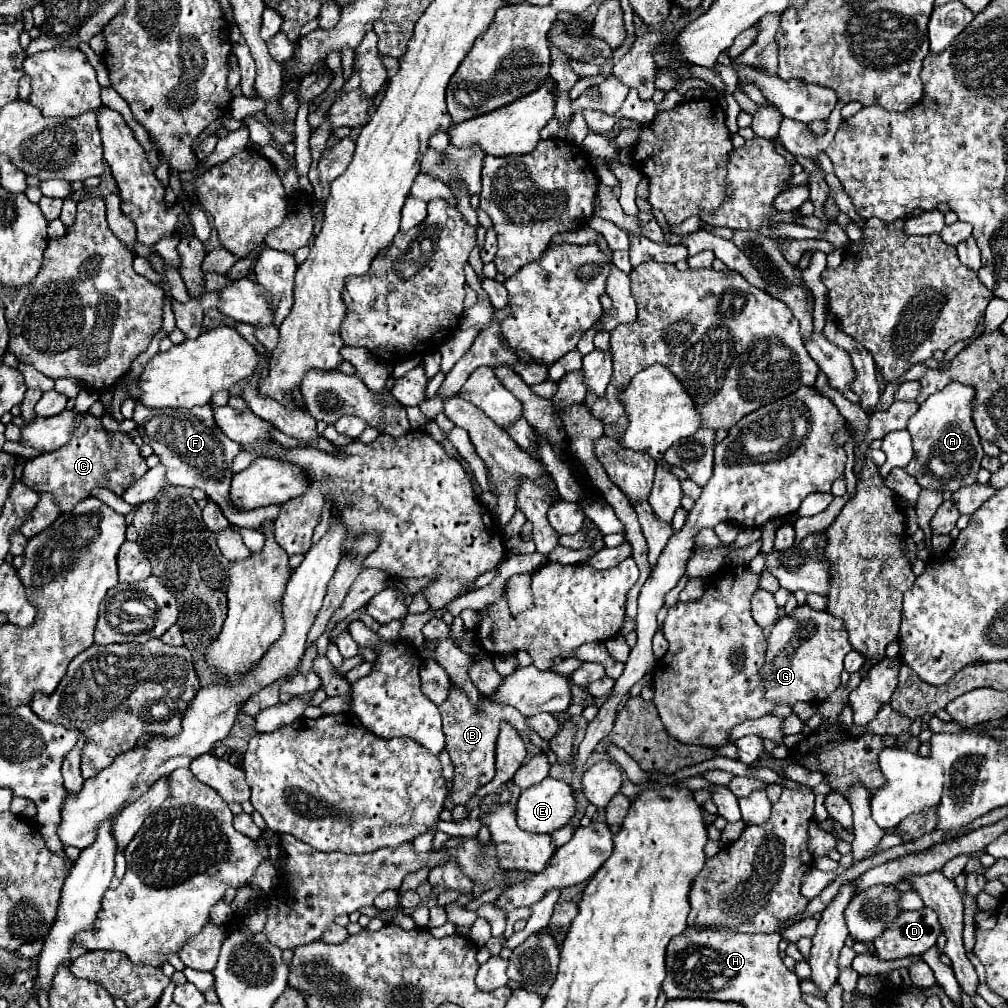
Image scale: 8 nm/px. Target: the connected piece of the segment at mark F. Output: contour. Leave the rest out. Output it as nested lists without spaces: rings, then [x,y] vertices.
[[[135,401],[133,421],[137,423],[137,431],[143,443],[151,445],[161,465],[165,465],[167,481],[171,485],[203,489],[207,497],[213,499],[223,509],[225,519],[237,527],[259,529],[265,519],[277,519],[279,515],[277,505],[269,505],[269,507],[253,509],[253,511],[227,509],[231,463],[235,455],[239,453],[239,445],[231,441],[229,437],[225,437],[223,433],[219,433],[219,429],[215,429],[215,421],[211,417],[211,405],[195,407],[189,411],[189,409],[151,409],[151,407],[145,407],[141,401]]]

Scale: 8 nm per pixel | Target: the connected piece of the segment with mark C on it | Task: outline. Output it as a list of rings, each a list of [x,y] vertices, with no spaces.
[[[85,413],[79,427],[75,429],[71,441],[47,455],[29,459],[21,481],[35,489],[37,493],[53,493],[59,509],[63,513],[71,511],[79,501],[91,495],[95,487],[107,487],[113,493],[121,495],[133,481],[147,473],[147,463],[139,453],[139,447],[125,433],[107,433],[101,425],[101,419]]]

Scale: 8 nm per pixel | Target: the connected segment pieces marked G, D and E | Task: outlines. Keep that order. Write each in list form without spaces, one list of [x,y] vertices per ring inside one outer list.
[[[799,605],[791,611],[791,615],[785,615],[775,623],[767,639],[765,665],[761,667],[765,699],[773,701],[775,705],[789,707],[793,707],[797,701],[823,701],[839,687],[843,657],[849,651],[849,633],[843,621],[827,611],[815,611],[809,605]]]
[[[923,907],[919,911],[903,911],[893,923],[885,925],[883,935],[875,937],[879,959],[893,961],[909,955],[921,955],[935,945],[941,933],[937,913]]]
[[[547,777],[521,793],[517,801],[519,827],[531,833],[553,833],[577,815],[575,791],[569,783]]]

